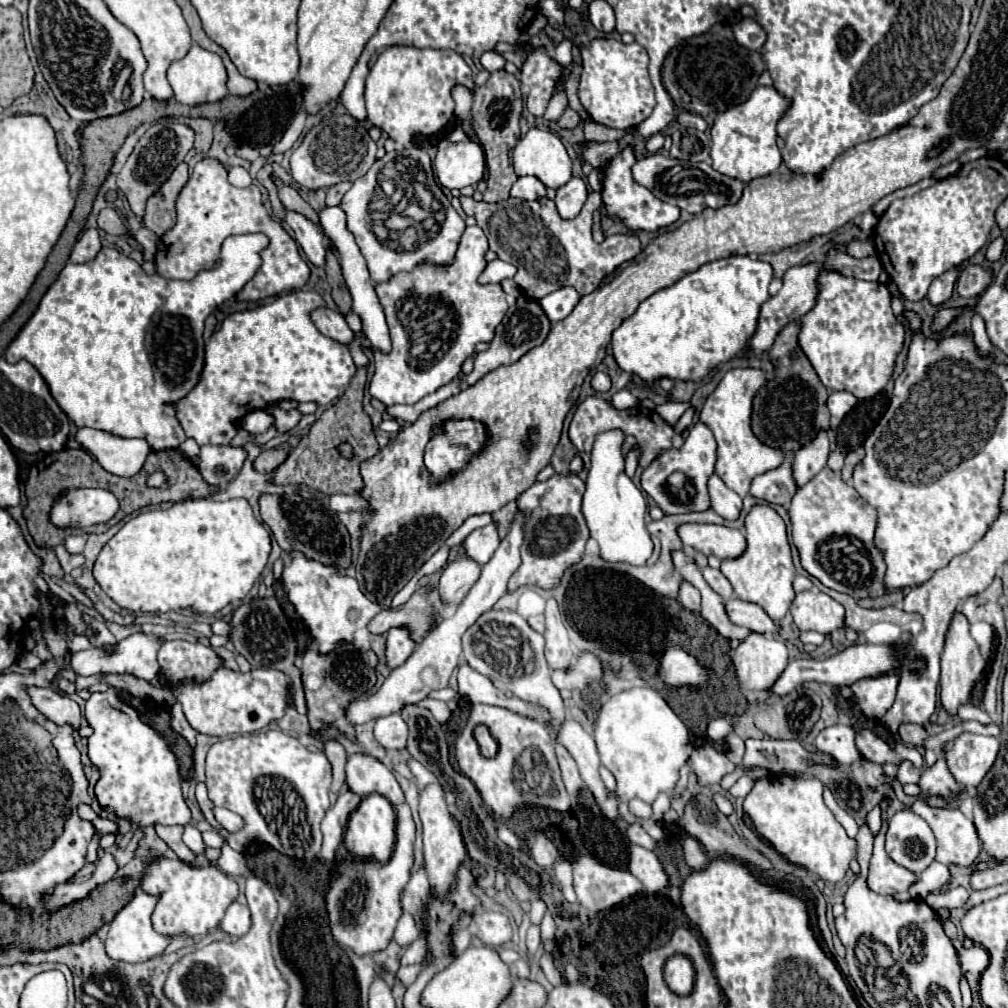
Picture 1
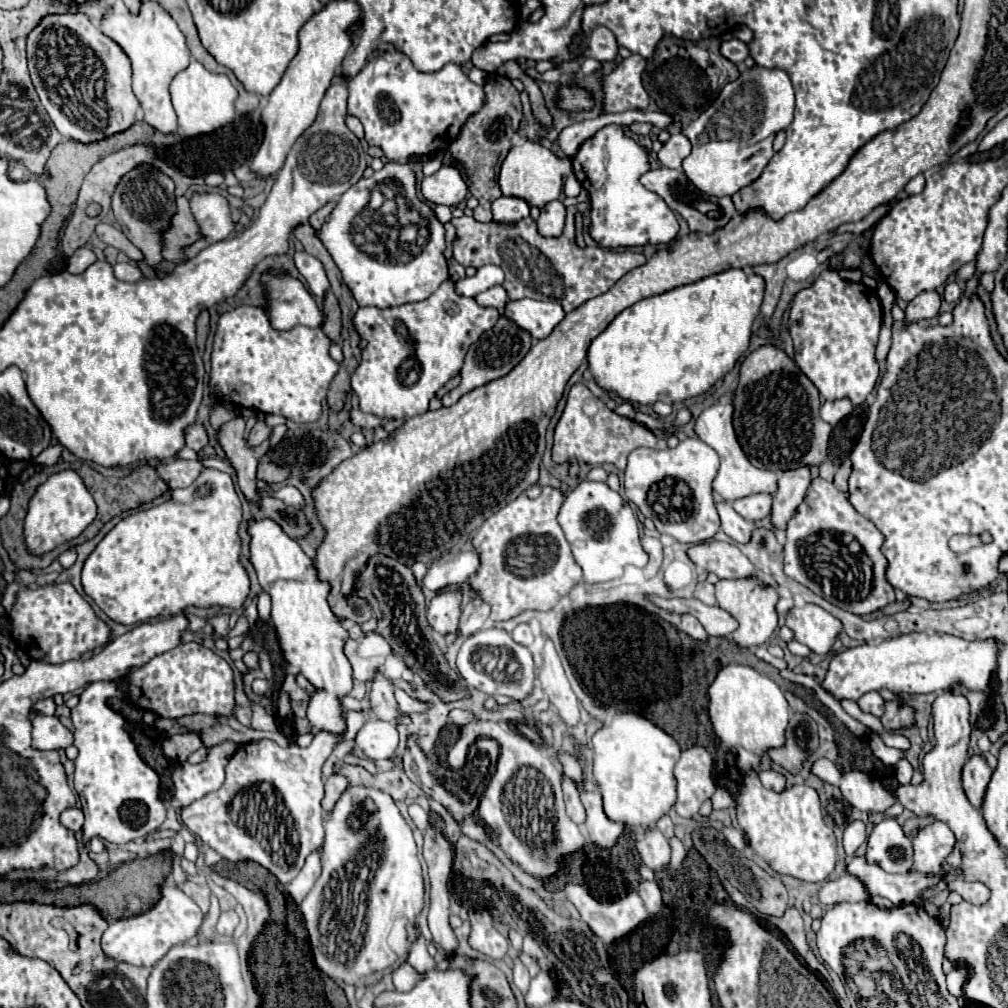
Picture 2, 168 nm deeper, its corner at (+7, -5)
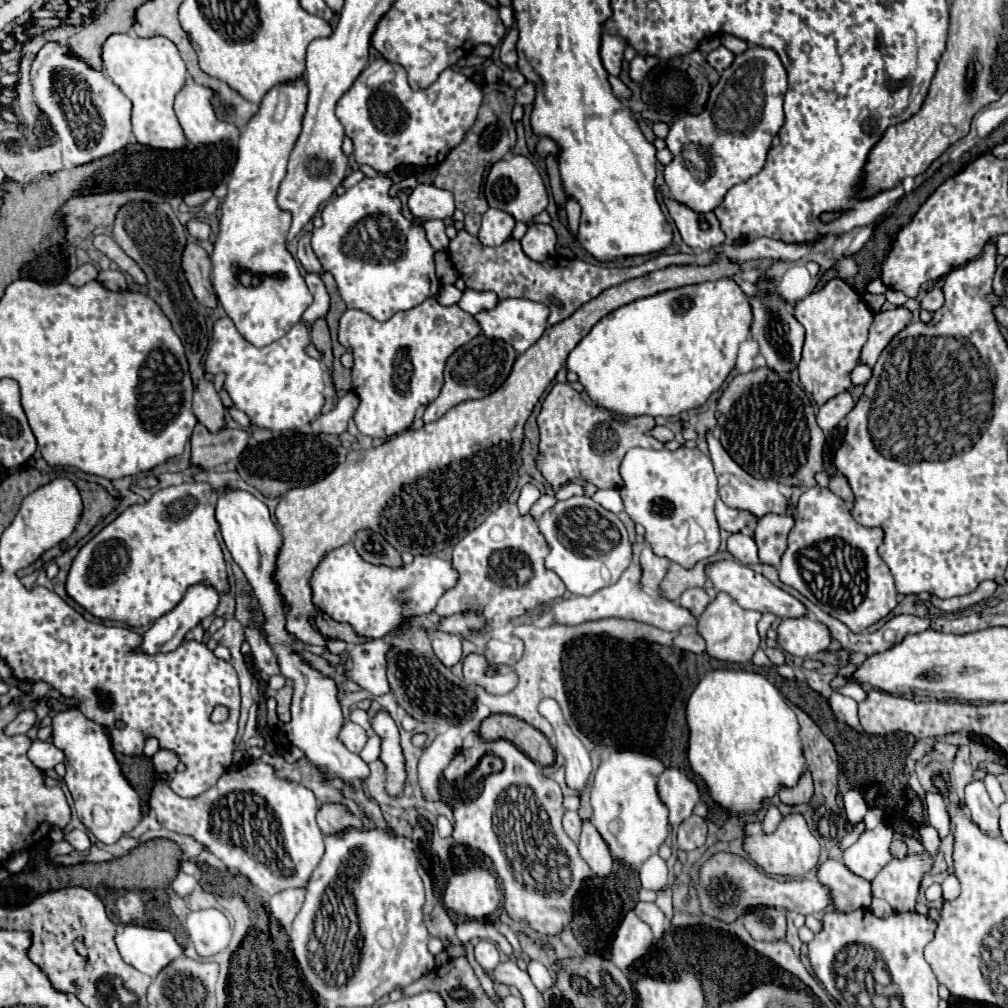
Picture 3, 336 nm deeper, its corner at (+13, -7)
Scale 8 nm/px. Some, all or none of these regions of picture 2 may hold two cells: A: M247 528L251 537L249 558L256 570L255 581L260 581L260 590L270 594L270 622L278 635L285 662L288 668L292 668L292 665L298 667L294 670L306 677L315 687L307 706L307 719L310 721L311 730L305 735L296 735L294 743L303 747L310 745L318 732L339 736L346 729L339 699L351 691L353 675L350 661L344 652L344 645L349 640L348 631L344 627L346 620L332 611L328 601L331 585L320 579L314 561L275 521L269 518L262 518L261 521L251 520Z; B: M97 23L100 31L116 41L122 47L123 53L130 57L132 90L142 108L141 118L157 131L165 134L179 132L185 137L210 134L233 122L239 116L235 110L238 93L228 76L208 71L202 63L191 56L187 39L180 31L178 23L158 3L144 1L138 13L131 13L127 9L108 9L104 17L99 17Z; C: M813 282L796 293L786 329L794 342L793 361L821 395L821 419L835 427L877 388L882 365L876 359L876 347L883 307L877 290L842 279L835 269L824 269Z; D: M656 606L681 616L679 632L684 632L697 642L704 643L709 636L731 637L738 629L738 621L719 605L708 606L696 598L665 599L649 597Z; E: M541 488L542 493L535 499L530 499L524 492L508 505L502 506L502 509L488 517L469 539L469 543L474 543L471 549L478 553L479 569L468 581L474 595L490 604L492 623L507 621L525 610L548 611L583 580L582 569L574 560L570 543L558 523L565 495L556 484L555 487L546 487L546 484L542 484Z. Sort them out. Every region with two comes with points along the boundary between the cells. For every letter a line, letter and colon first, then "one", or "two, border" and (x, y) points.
A: one
B: two, border (192, 57), (188, 64), (172, 78), (168, 86), (170, 101), (179, 131)
C: two, border (822, 401), (846, 397), (854, 406)
D: two, border (680, 615), (684, 612), (689, 612), (709, 635)
E: one

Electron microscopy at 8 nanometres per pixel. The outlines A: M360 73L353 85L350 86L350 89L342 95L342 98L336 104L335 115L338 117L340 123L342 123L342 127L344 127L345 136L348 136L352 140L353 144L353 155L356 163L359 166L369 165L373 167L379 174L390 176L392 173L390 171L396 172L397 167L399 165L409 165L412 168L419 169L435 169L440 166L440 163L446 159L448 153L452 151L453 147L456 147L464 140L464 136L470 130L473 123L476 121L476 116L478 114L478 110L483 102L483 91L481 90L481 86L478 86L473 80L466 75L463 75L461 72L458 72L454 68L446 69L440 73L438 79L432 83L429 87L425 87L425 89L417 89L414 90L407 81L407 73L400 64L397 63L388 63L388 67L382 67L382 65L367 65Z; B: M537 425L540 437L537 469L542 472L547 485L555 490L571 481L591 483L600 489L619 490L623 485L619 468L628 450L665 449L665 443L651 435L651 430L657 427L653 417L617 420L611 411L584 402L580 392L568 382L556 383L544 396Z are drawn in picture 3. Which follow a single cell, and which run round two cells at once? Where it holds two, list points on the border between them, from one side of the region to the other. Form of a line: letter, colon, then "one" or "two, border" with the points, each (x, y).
A: one
B: one

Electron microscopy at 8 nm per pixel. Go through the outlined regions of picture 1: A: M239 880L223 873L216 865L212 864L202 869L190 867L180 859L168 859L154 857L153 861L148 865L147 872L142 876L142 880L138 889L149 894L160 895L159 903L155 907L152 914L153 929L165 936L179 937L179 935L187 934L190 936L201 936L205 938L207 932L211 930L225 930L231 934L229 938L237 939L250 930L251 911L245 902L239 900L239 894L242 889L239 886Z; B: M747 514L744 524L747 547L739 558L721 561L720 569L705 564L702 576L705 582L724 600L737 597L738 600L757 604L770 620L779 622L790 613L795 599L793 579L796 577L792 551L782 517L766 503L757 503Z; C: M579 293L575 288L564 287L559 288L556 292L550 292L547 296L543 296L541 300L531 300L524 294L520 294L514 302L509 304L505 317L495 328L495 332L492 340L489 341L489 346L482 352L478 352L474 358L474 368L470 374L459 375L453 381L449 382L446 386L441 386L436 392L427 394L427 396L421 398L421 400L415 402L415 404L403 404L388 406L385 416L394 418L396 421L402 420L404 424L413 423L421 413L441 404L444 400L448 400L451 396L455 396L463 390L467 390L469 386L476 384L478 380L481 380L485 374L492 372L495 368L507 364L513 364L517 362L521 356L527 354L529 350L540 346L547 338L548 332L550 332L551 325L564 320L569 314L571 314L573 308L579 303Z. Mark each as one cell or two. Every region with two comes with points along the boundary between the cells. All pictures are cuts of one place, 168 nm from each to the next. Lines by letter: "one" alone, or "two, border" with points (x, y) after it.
A: two, border (238, 900), (234, 900), (226, 908), (220, 919), (219, 929)
B: two, border (720, 569), (722, 575), (730, 583), (734, 596)
C: two, border (536, 300), (536, 303), (552, 324)

